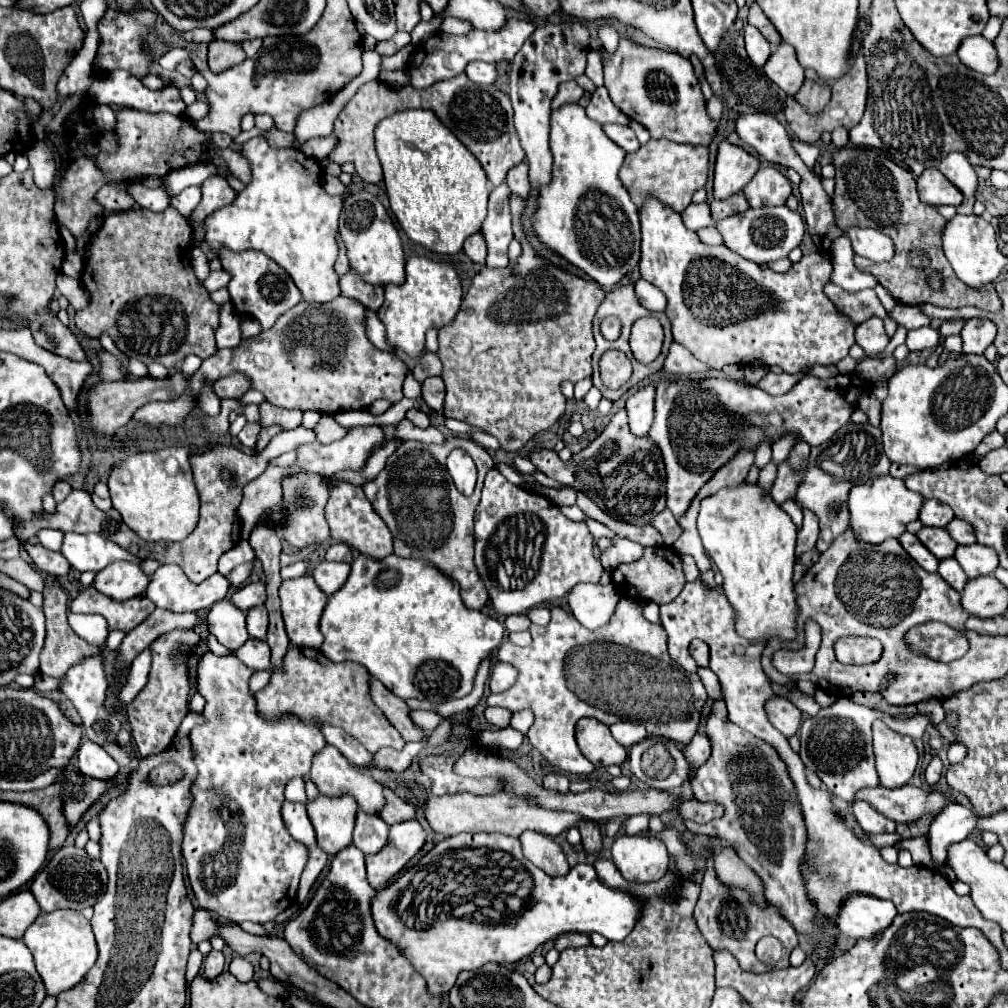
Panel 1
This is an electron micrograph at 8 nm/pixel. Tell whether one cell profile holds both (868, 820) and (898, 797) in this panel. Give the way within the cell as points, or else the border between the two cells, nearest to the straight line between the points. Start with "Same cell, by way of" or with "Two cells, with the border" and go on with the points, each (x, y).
Two cells, with the border (855, 801), (867, 801), (868, 805), (872, 805), (872, 809), (877, 809), (884, 817), (890, 818), (896, 823)

